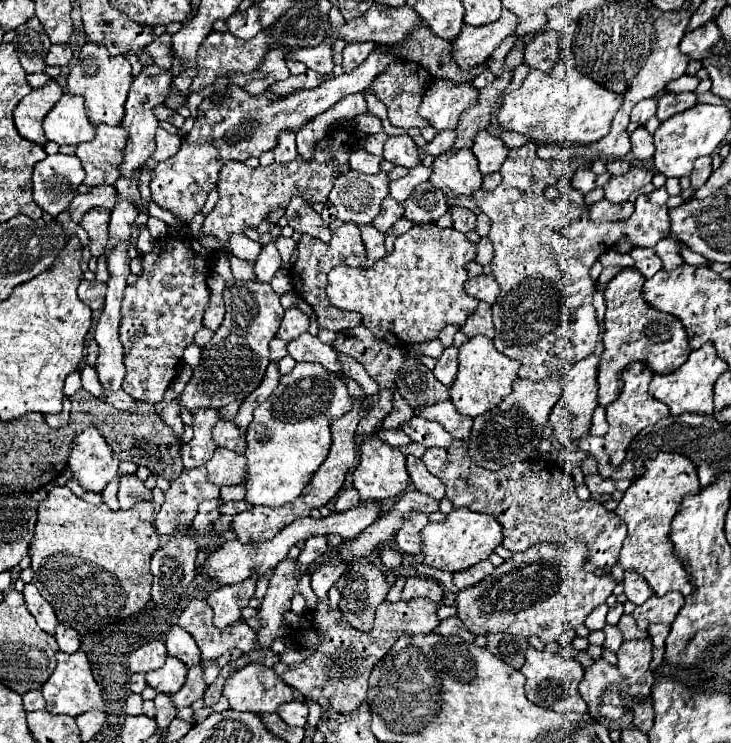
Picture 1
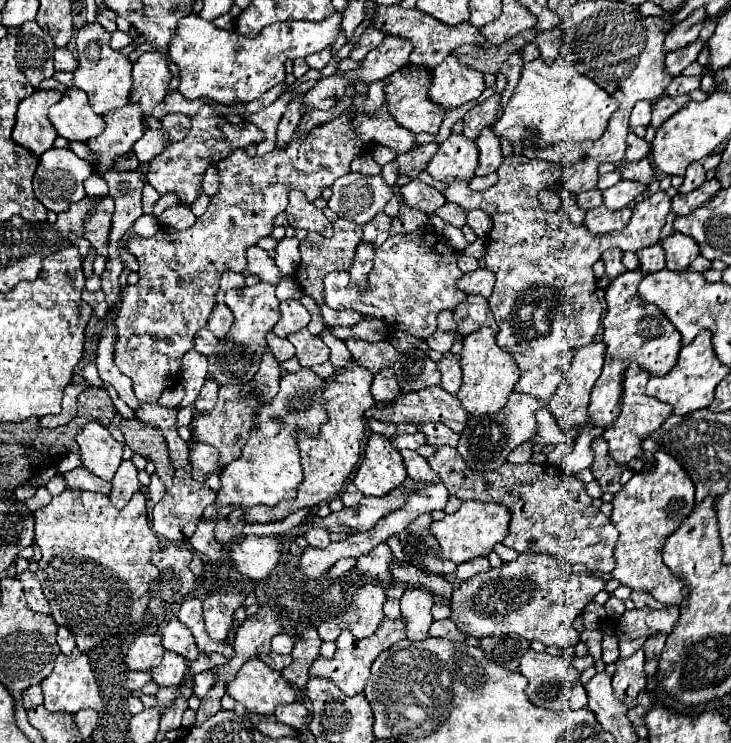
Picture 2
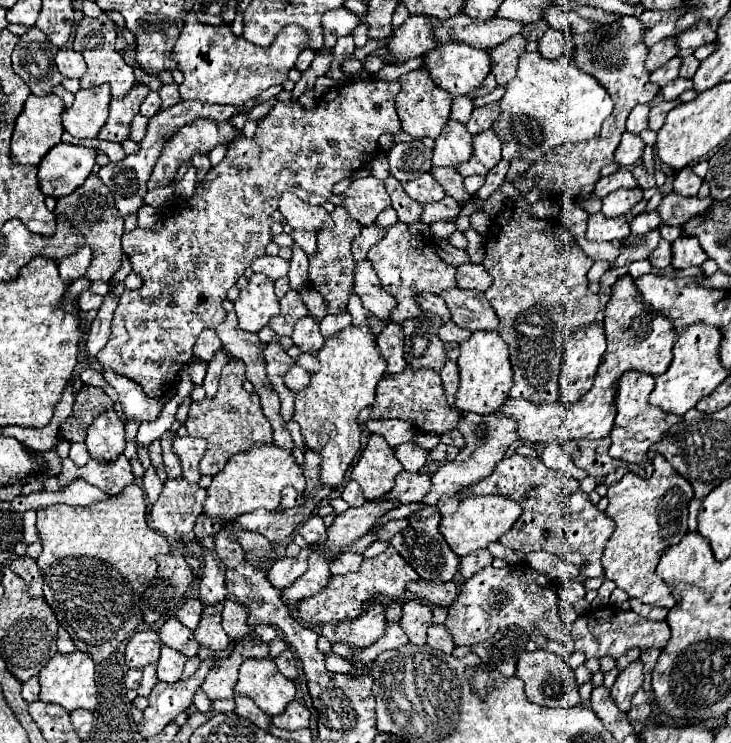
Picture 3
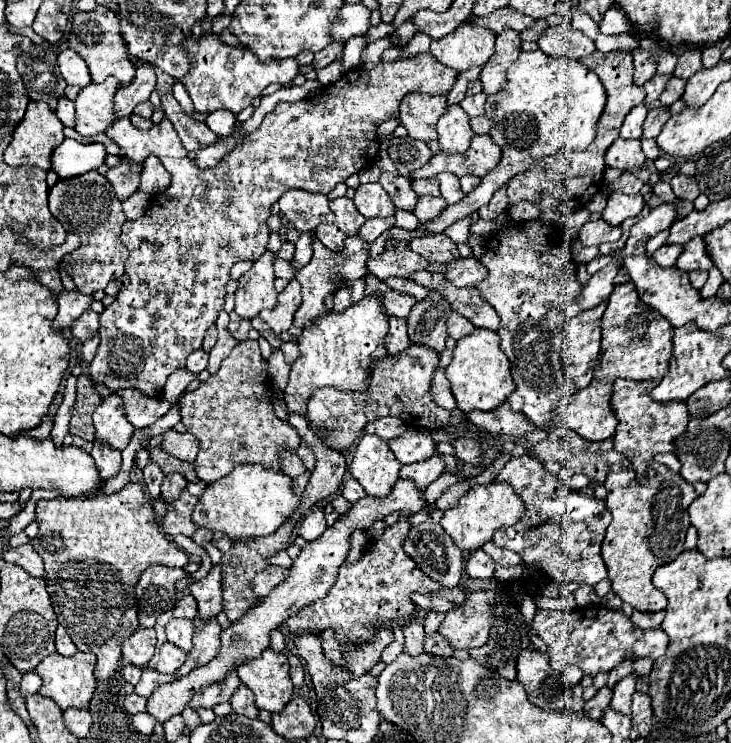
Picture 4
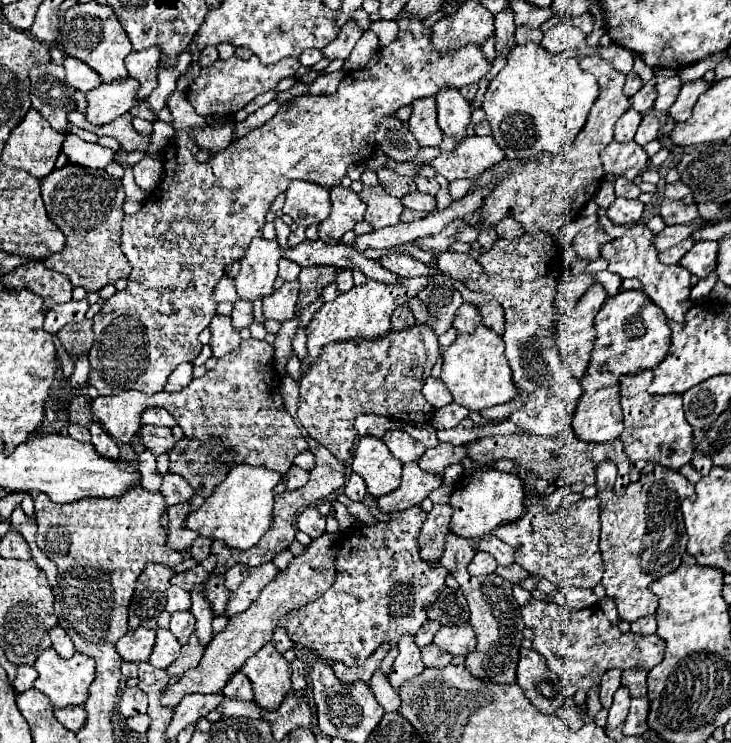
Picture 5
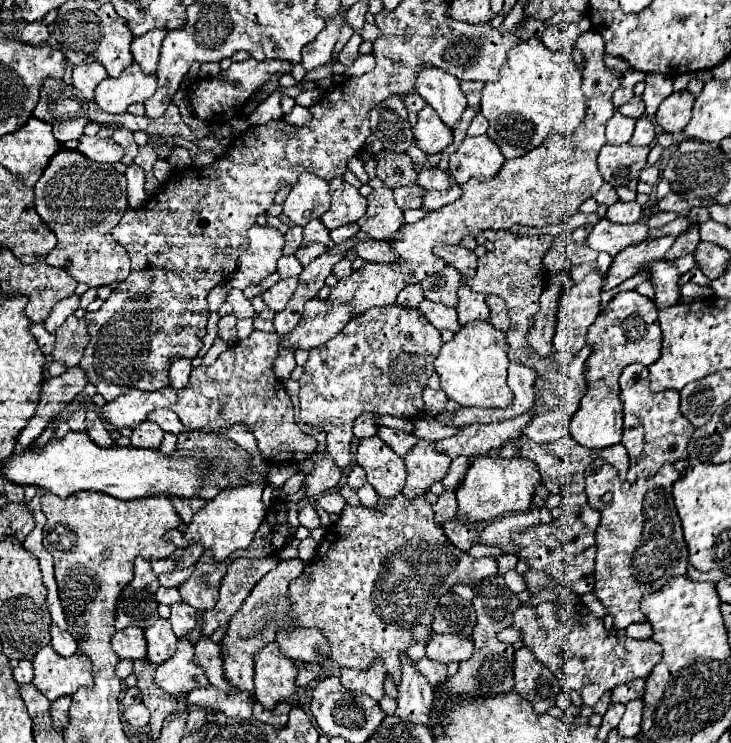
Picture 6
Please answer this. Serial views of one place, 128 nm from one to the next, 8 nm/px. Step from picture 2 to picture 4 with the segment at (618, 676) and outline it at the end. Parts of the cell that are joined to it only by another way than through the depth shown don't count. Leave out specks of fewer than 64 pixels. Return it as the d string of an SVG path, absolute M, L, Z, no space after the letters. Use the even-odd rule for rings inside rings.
M626 676L622 678L616 686L614 686L614 694L612 694L612 702L610 702L610 708L620 712L620 714L630 714L630 700L632 700L632 694L636 692L634 690L636 686L636 676Z

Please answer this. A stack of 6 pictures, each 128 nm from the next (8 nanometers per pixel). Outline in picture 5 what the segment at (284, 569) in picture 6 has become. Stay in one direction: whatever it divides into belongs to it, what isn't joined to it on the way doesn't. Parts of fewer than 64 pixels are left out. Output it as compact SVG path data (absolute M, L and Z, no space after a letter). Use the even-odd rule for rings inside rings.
M238 670L234 672L232 680L228 680L228 684L224 686L222 694L226 694L228 698L242 698L242 700L252 700L254 692L252 692L252 682L248 680L248 676Z

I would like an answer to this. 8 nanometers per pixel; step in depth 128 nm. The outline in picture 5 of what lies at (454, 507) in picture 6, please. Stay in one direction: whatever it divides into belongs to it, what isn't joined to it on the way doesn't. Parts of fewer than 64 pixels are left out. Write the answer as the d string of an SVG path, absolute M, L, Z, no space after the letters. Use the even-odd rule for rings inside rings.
M434 504L432 512L428 512L428 518L424 520L420 532L420 544L422 544L420 552L422 558L426 558L430 564L442 558L444 536L450 532L450 516L452 516L450 504Z

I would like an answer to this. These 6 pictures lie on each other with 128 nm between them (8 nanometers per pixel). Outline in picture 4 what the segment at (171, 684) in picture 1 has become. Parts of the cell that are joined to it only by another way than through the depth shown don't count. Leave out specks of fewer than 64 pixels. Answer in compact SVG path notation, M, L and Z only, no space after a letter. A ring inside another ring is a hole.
M164 642L160 646L160 660L156 664L156 670L162 674L174 674L186 660L186 652L174 646L172 642Z

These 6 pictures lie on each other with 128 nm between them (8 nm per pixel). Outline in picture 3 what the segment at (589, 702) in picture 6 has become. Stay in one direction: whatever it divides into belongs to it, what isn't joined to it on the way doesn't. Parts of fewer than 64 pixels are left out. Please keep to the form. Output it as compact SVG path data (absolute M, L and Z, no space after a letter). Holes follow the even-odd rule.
M596 608L588 610L582 616L576 618L576 622L570 626L572 634L572 648L586 654L586 658L620 658L630 648L664 648L670 640L670 628L666 622L648 622L642 616L638 616L632 610L624 608Z

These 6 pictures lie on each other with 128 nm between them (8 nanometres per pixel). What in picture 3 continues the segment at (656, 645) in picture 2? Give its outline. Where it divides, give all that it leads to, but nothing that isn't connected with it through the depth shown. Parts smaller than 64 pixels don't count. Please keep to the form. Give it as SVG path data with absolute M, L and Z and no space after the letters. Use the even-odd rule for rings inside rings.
M650 648L650 650L642 650L642 656L640 656L640 660L642 660L642 664L644 664L644 684L642 684L642 688L644 688L646 692L652 692L650 674L652 674L652 668L654 668L656 660L658 660L658 654L660 654L660 650Z

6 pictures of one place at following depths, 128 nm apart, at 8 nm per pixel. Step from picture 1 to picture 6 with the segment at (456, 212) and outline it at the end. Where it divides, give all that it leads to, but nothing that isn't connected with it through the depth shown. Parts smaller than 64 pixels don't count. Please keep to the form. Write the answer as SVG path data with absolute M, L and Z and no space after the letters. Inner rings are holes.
M408 184L408 186L398 186L392 190L396 204L400 210L408 210L408 208L420 208L420 196L424 194L424 190L418 184Z

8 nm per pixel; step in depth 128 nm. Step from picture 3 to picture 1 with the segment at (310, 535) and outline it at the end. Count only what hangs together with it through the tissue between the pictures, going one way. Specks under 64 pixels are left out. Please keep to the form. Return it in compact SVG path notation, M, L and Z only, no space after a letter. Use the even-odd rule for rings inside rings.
M310 536L310 538L306 540L306 546L304 546L300 558L302 558L304 562L314 562L314 560L318 560L326 550L328 550L328 540L326 540L326 536Z

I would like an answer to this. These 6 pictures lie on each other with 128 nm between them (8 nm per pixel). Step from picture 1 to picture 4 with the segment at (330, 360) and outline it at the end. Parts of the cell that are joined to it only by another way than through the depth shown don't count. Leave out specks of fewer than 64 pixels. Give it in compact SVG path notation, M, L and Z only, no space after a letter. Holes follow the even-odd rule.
M350 236L340 252L328 250L318 238L314 238L312 248L314 248L312 260L296 272L296 280L298 280L300 286L302 286L302 304L300 304L300 308L296 310L294 326L302 326L302 328L306 328L308 324L312 324L312 318L324 316L322 300L324 300L328 294L334 294L334 292L336 292L336 286L340 288L340 286L342 286L344 282L348 282L348 280L364 278L366 272L368 272L368 270L366 270L368 244L366 244L364 240L360 240L358 236Z

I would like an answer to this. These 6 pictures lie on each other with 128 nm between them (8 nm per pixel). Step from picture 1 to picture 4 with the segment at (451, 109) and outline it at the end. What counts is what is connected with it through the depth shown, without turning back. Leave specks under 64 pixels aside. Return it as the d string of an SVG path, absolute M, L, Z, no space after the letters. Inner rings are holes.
M470 18L464 20L452 34L432 40L430 52L444 66L464 72L472 66L482 66L494 52L494 40L490 28L478 26Z

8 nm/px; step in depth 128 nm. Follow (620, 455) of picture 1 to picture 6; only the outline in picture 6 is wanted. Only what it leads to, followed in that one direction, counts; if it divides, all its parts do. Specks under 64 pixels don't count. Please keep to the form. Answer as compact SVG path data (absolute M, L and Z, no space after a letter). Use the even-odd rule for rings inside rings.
M630 364L620 376L620 398L624 402L624 436L622 446L630 456L628 482L632 484L642 470L656 472L664 462L686 458L686 444L692 438L694 426L680 414L680 396L676 390L652 392L648 388L648 368Z

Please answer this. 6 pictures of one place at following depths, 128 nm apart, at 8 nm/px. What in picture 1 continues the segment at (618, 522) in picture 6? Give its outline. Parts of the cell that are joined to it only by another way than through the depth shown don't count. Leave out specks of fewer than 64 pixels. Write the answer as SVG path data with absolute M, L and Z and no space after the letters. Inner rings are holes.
M660 452L654 460L648 460L644 474L630 484L618 502L618 508L614 510L628 526L628 536L620 550L620 566L626 572L638 572L650 584L656 596L666 596L668 592L680 592L688 596L692 592L688 576L680 560L676 560L672 542L668 540L670 522L676 516L682 500L692 492L700 492L696 468L692 468L692 462L680 454Z

